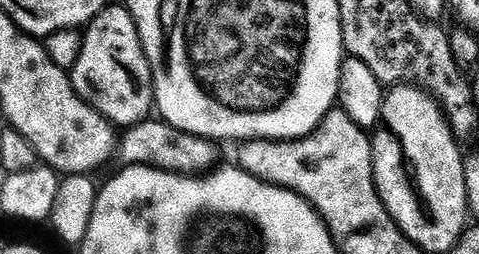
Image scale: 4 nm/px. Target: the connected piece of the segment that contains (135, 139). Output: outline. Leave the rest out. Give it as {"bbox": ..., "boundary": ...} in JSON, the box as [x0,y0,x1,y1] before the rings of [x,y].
{"bbox":[117,118,220,174],"boundary":[[[148,118],[142,124],[130,125],[124,132],[127,133],[124,136],[122,133],[117,144],[117,152],[119,148],[119,156],[124,160],[122,163],[127,166],[159,168],[163,172],[180,174],[203,174],[220,163],[219,152],[215,149],[218,147],[212,141],[204,136],[183,132],[159,118]]]}

